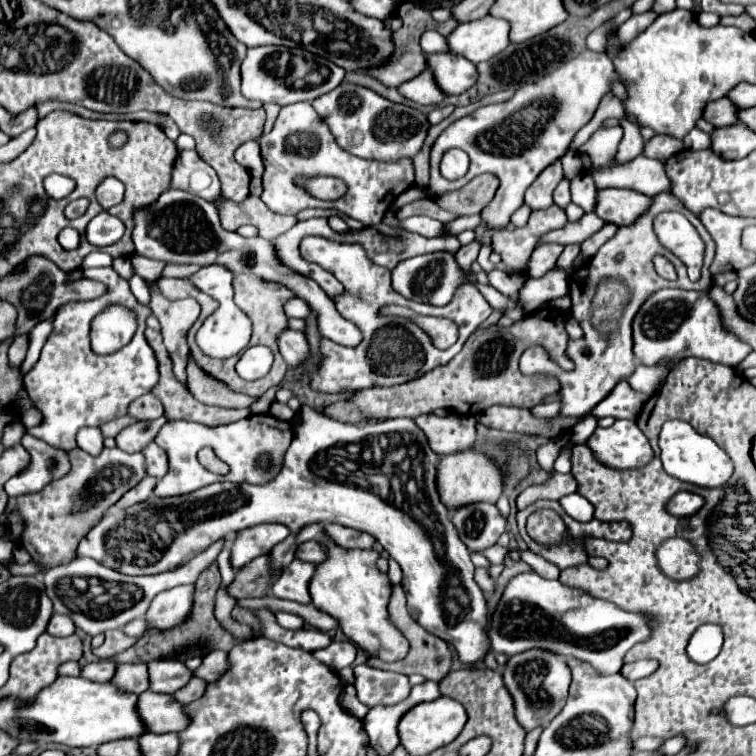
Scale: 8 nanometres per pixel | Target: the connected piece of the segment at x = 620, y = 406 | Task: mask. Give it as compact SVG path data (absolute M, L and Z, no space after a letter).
M626 380L618 382L616 388L594 408L594 412L590 412L590 416L594 418L630 418L636 420L640 408L644 406L644 402L648 400L648 396L634 392Z

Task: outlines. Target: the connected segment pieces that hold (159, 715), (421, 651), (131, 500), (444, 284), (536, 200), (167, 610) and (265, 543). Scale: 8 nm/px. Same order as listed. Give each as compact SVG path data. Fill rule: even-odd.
M150 690L142 692L138 696L138 714L142 716L142 724L146 724L146 732L154 734L180 732L188 724L182 704L170 694L156 694Z
M396 584L392 588L392 596L390 596L390 604L388 604L388 612L390 612L390 620L394 620L394 626L406 634L406 638L410 640L410 652L398 660L398 662L380 662L380 660L374 660L374 656L370 656L366 660L366 664L370 664L372 668L380 668L380 670L394 670L394 672L400 672L400 674L422 674L426 680L434 680L434 682L440 682L452 668L452 650L448 650L446 642L430 632L426 632L418 622L414 622L406 610L406 596L404 596L404 590L400 584Z
M146 476L138 486L134 486L132 490L128 490L128 492L120 498L120 502L118 502L116 506L118 506L118 508L128 508L128 506L132 506L132 504L138 504L138 502L148 500L148 498L152 496L152 492L154 492L154 486L156 486L156 484L156 478Z
M432 252L402 260L402 264L392 270L392 288L410 300L444 306L452 300L456 288L466 284L466 276L470 276L470 272L462 272L462 268L458 268L452 252Z
M556 160L554 164L546 166L542 174L538 174L534 184L530 184L530 188L524 194L524 204L528 204L532 210L548 208L552 204L552 192L560 180L562 180L562 166Z
M194 584L178 586L158 594L146 614L150 628L164 630L174 628L174 624L182 624L182 620L190 616L190 600L194 600Z
M258 524L246 530L240 530L230 548L230 562L236 568L242 568L252 558L268 554L276 544L289 535L284 524Z

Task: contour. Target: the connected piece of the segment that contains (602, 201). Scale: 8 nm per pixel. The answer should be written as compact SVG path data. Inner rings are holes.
M602 188L598 190L598 204L594 214L604 222L614 222L618 226L632 224L636 216L640 216L650 206L650 198L638 194L634 190L618 190L618 188Z

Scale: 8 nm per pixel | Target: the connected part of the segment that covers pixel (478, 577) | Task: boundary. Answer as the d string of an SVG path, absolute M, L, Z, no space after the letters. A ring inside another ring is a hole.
M476 568L476 572L474 572L474 580L476 580L476 584L478 584L484 592L492 594L492 590L494 590L494 582L492 582L492 578L488 576L486 568Z

